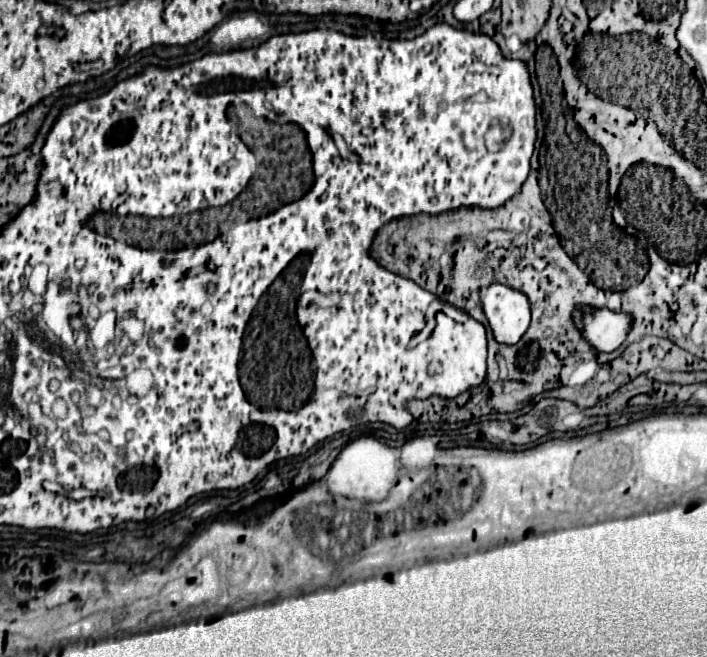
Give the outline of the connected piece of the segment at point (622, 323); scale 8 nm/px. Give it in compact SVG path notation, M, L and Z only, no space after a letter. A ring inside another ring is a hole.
M584 308L576 324L582 336L600 352L616 350L628 336L632 320L622 312L612 312L608 308ZM580 316L592 316L592 320L582 320Z

